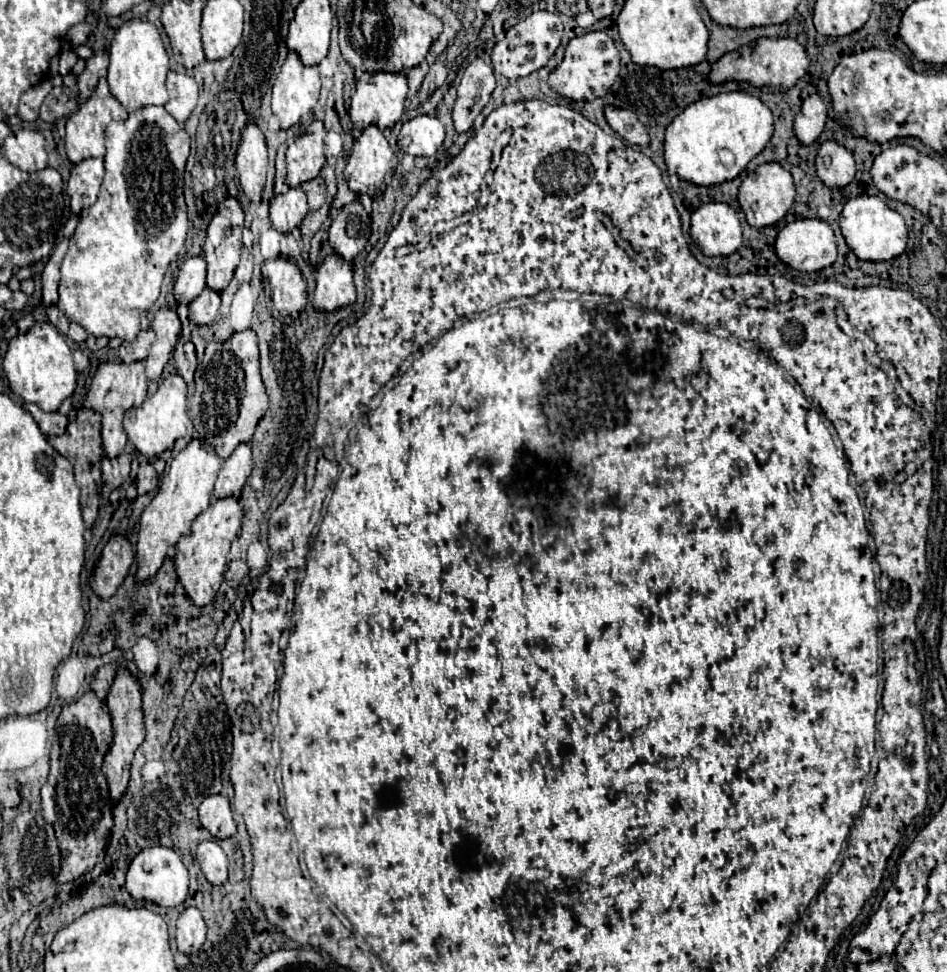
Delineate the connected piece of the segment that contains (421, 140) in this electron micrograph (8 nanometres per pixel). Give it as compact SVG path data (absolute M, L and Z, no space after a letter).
M418 115L402 125L398 149L408 155L434 155L444 141L444 125L430 115Z

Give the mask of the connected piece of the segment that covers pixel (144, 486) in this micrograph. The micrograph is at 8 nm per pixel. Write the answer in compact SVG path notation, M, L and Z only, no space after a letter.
M142 461L140 469L138 469L138 477L136 477L138 495L154 491L158 487L158 481L160 481L160 475L156 473L156 469L148 461Z

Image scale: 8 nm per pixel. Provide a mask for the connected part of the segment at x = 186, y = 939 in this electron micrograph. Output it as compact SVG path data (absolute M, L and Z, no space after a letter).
M186 907L176 923L176 947L184 955L196 953L206 939L206 923L196 907Z

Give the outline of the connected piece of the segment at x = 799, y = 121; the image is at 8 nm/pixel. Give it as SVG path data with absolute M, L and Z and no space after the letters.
M812 93L804 99L802 109L794 117L794 135L802 145L814 143L824 131L826 123L826 105L822 103L818 93Z

